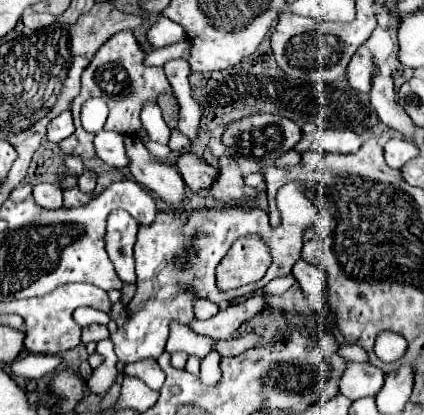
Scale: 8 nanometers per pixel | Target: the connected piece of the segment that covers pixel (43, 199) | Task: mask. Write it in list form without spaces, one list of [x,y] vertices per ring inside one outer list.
[[[36,184],[32,192],[36,204],[42,208],[60,208],[62,206],[62,190],[56,184]]]

